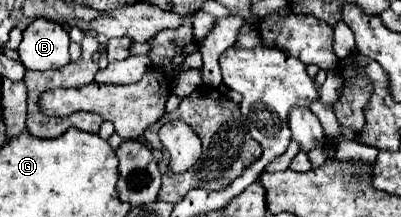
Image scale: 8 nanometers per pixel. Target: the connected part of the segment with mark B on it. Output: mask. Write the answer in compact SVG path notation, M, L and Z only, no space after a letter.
M35 18L19 44L19 58L27 70L57 70L69 62L69 32L47 18Z

